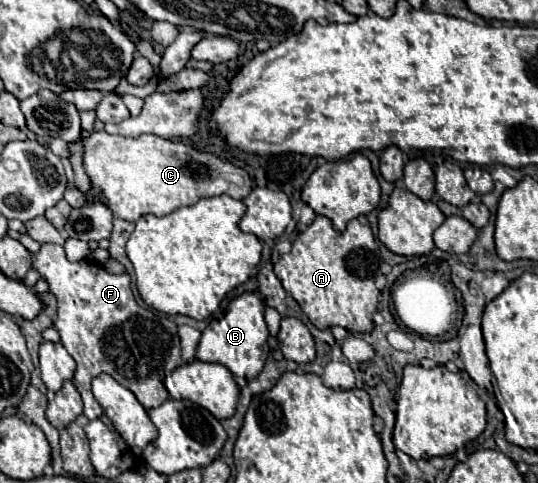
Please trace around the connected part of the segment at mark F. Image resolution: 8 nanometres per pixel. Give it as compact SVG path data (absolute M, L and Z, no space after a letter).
M43 244L39 254L33 254L33 266L49 282L49 290L57 296L59 318L55 326L65 350L77 362L73 384L83 398L83 414L89 420L103 416L103 408L91 394L91 378L101 372L113 376L121 386L129 388L145 410L169 400L163 380L181 366L177 326L165 318L167 314L143 308L135 302L127 272L109 274L103 266L91 260L69 262L63 246L59 244Z

